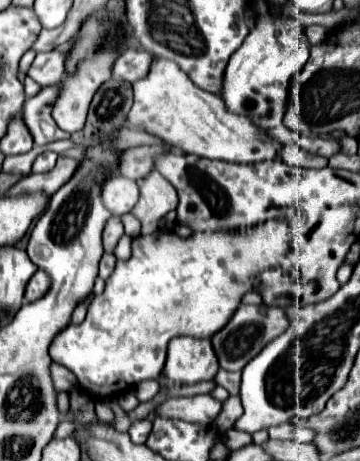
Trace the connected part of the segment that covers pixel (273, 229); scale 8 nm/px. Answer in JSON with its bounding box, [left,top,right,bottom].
[50,221,300,399]

